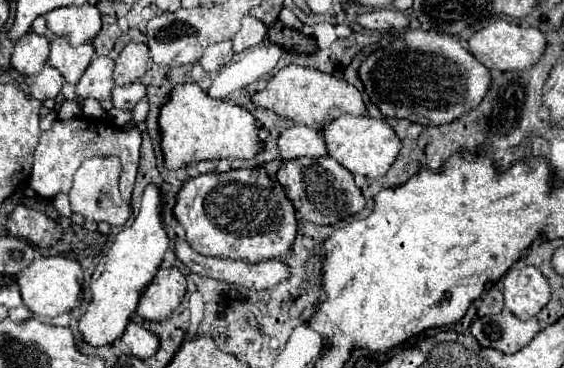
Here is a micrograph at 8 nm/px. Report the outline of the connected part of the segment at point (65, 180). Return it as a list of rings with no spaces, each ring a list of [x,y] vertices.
[[[71,119],[71,121],[57,121],[49,131],[41,133],[39,145],[35,149],[35,165],[33,165],[33,173],[29,177],[29,185],[47,199],[53,199],[53,195],[57,193],[67,193],[67,187],[73,183],[73,175],[77,171],[77,167],[89,159],[89,157],[105,157],[105,155],[117,155],[123,163],[123,167],[137,167],[139,165],[139,147],[141,147],[141,131],[137,125],[127,125],[125,129],[115,127],[115,125],[107,125],[103,127],[101,123],[89,123],[87,119]]]

